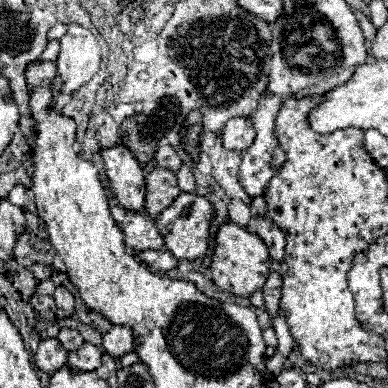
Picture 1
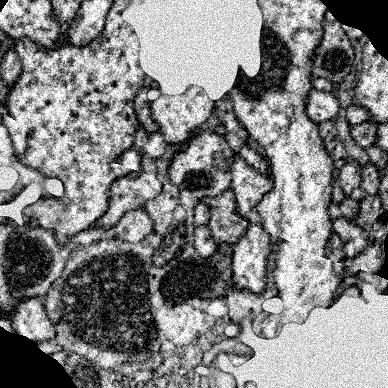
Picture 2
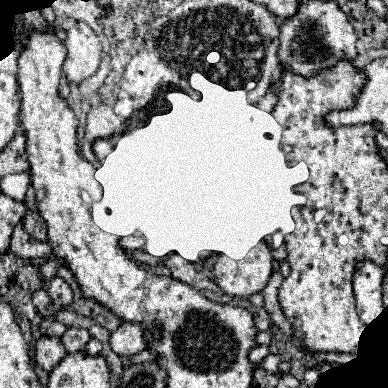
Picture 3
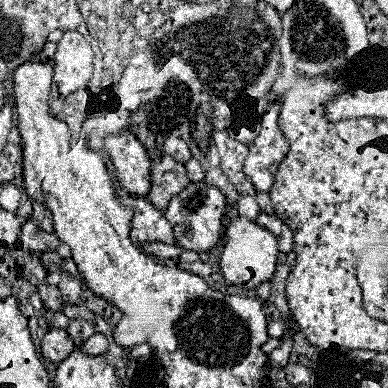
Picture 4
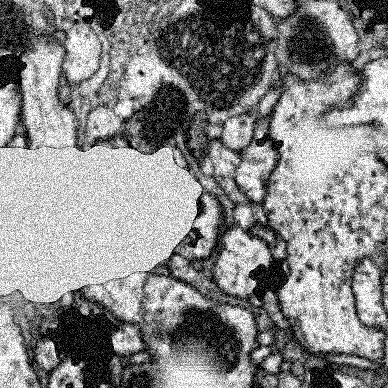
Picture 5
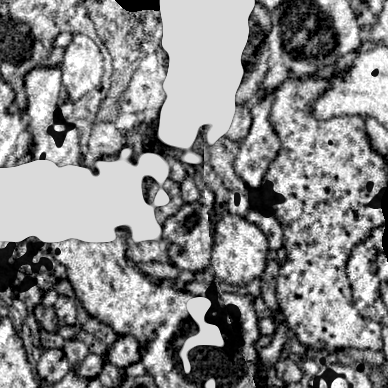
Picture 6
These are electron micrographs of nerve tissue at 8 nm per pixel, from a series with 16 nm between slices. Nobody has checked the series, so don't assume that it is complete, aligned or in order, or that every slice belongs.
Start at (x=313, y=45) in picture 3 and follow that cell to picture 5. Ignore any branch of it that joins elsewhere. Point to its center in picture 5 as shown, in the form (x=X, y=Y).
(x=320, y=35)

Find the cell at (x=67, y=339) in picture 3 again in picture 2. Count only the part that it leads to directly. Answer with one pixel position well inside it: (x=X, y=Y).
(x=365, y=133)

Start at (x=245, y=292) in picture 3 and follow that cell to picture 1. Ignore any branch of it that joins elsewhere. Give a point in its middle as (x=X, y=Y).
(x=241, y=264)

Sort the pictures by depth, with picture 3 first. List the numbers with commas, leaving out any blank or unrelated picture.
3, 5, 2, 4, 6, 1

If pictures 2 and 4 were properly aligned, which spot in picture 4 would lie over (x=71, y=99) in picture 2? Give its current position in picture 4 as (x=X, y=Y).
(x=345, y=200)

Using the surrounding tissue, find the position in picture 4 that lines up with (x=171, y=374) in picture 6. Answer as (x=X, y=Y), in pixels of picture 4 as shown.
(x=175, y=354)

